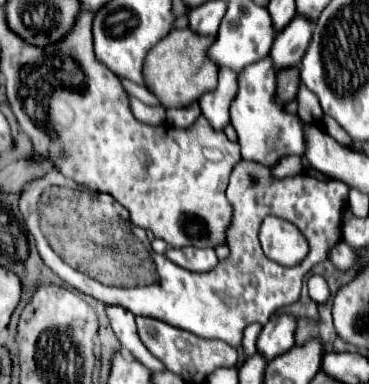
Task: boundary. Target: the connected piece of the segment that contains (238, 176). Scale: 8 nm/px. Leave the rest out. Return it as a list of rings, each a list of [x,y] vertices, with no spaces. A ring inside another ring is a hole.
[[[240,161],[232,171],[226,197],[234,207],[234,219],[228,229],[230,257],[220,261],[216,271],[210,271],[208,275],[192,275],[188,271],[180,271],[174,263],[168,263],[164,254],[152,251],[146,231],[130,221],[120,203],[116,203],[110,195],[74,185],[56,167],[52,167],[44,179],[36,179],[36,183],[20,195],[18,207],[26,221],[26,229],[36,239],[42,261],[74,289],[102,301],[104,305],[122,305],[134,315],[154,317],[198,337],[220,339],[238,349],[248,325],[264,325],[280,307],[298,301],[304,275],[316,263],[326,259],[330,245],[340,241],[348,185],[334,179],[318,181],[304,173],[274,179],[268,167],[252,161]],[[76,209],[78,217],[72,219],[78,221],[78,227],[70,227],[70,213]],[[268,215],[286,219],[300,229],[310,245],[304,261],[294,267],[284,267],[262,253],[258,229]]]

